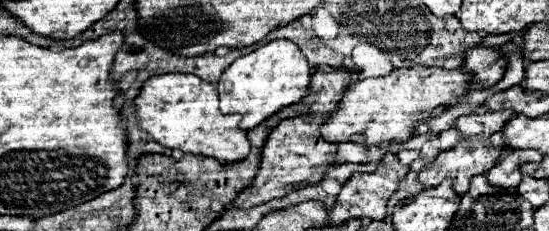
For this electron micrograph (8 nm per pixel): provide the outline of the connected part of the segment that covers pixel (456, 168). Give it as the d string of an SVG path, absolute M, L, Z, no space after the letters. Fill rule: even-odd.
M493 133L489 139L461 139L461 143L457 143L453 149L441 151L429 165L425 165L425 169L421 169L419 183L423 183L423 187L435 187L443 179L451 179L453 189L457 189L457 193L463 195L469 189L469 179L473 175L487 173L499 161L501 149L503 149L501 133Z

